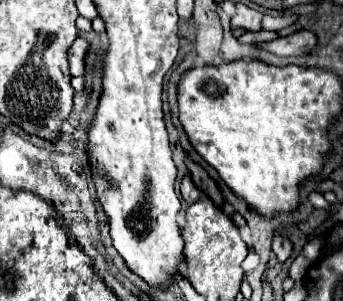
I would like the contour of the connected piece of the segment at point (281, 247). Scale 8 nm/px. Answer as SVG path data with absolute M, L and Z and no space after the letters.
M280 234L274 236L274 242L272 242L272 252L274 256L278 258L278 262L286 262L292 254L292 242Z

